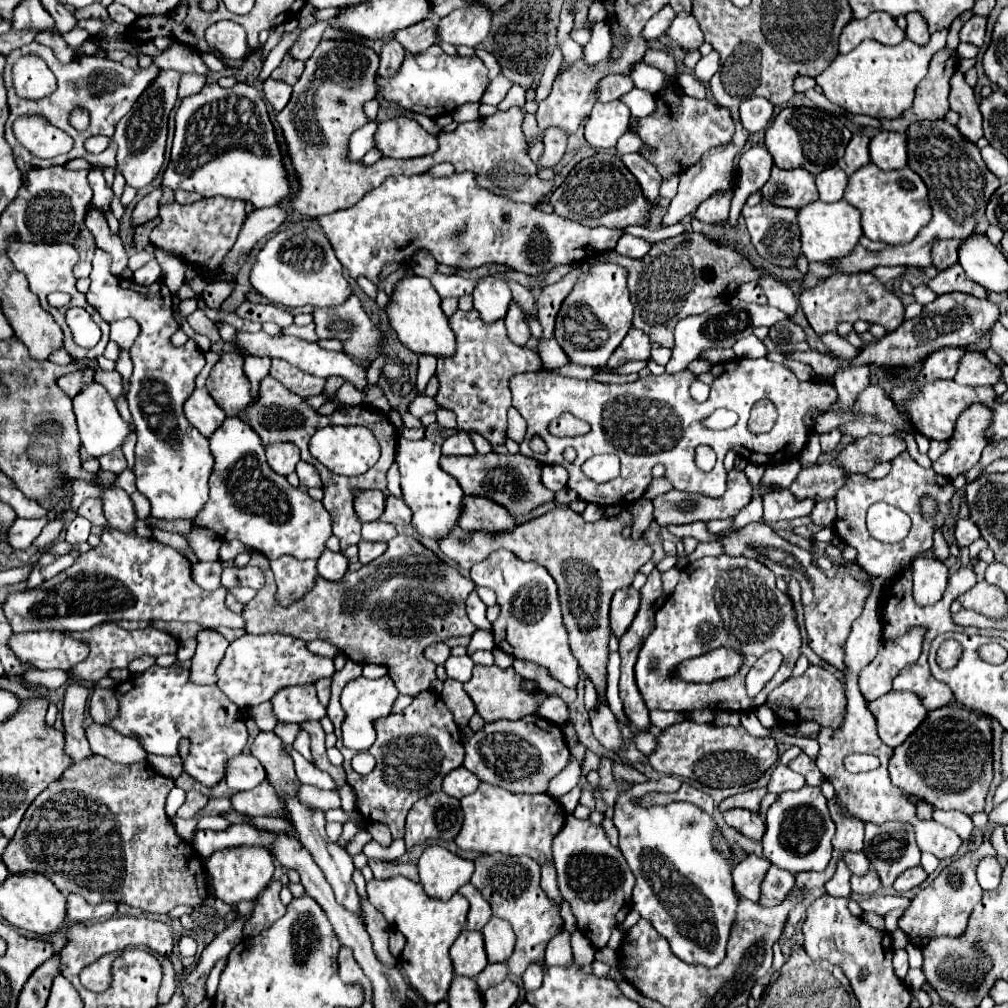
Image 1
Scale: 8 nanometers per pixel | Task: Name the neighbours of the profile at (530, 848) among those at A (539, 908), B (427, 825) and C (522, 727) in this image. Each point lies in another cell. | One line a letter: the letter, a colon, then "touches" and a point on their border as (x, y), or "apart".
A: touches (514, 855)
B: touches (462, 819)
C: touches (511, 790)

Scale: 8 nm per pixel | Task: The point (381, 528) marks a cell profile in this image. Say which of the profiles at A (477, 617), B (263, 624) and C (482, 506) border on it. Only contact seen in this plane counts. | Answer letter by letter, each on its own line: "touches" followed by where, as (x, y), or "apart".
A: apart
B: touches (393, 537)
C: apart

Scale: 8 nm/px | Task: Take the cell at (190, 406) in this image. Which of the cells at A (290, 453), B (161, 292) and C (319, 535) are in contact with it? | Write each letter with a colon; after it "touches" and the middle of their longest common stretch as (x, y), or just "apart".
A: apart
B: touches (188, 420)
C: touches (217, 427)

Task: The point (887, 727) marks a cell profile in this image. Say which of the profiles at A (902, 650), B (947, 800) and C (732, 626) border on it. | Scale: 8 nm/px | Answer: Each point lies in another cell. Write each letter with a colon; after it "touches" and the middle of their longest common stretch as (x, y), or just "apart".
A: touches (880, 696)
B: touches (914, 730)
C: apart

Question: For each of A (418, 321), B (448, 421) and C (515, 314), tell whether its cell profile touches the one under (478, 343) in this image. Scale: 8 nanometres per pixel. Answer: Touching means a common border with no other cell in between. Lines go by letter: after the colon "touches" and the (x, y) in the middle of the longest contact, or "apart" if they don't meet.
A: touches (455, 340)
B: touches (453, 412)
C: touches (508, 336)

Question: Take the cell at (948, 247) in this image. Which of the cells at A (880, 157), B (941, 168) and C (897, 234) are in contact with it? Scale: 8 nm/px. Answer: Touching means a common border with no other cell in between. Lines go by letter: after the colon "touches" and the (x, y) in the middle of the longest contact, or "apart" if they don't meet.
A: apart
B: touches (935, 241)
C: apart

